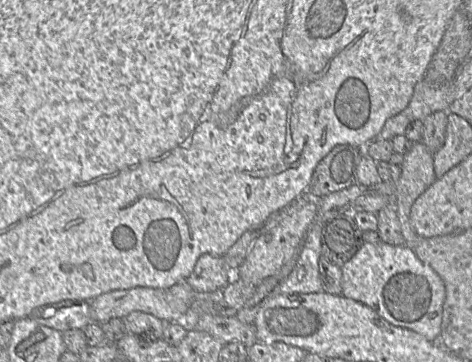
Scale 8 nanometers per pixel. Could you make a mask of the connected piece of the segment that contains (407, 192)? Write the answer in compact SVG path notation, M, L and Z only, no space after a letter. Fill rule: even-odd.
M412 142L411 150L404 156L403 170L396 185L395 209L400 222L402 235L407 247L414 249L420 238L410 222L410 211L416 199L423 194L436 180L433 163L433 153L422 143Z

